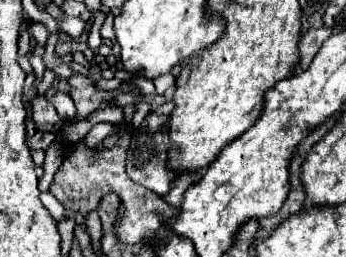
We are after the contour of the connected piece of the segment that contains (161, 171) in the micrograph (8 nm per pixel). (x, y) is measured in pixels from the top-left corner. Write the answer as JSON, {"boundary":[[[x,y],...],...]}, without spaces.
{"boundary":[[[166,101],[164,105],[160,105],[156,111],[152,111],[142,121],[140,129],[132,137],[132,143],[130,143],[130,149],[128,149],[128,159],[126,159],[126,173],[128,173],[128,177],[134,183],[154,191],[160,197],[164,197],[170,191],[170,183],[174,181],[174,175],[176,175],[174,171],[166,169],[166,149],[170,145],[170,139],[166,135],[166,131],[168,131],[166,129],[166,121],[168,121],[168,115],[172,113],[172,109],[174,109],[174,103]]]}

